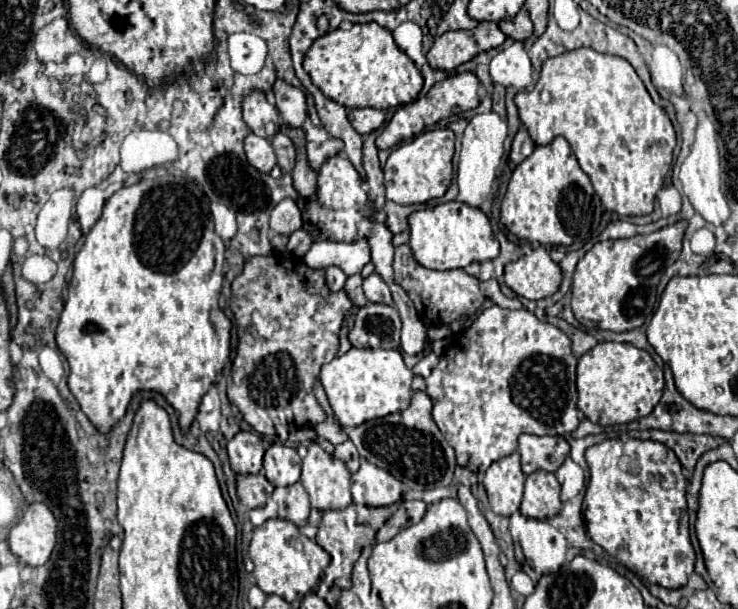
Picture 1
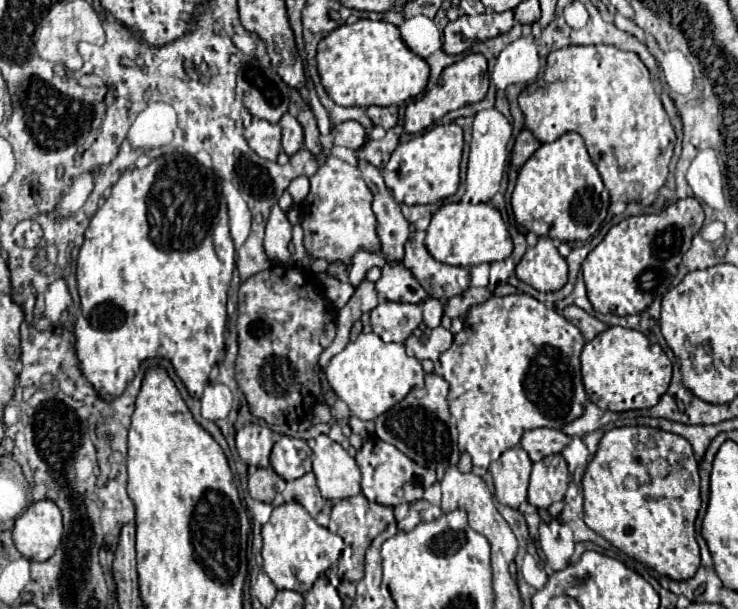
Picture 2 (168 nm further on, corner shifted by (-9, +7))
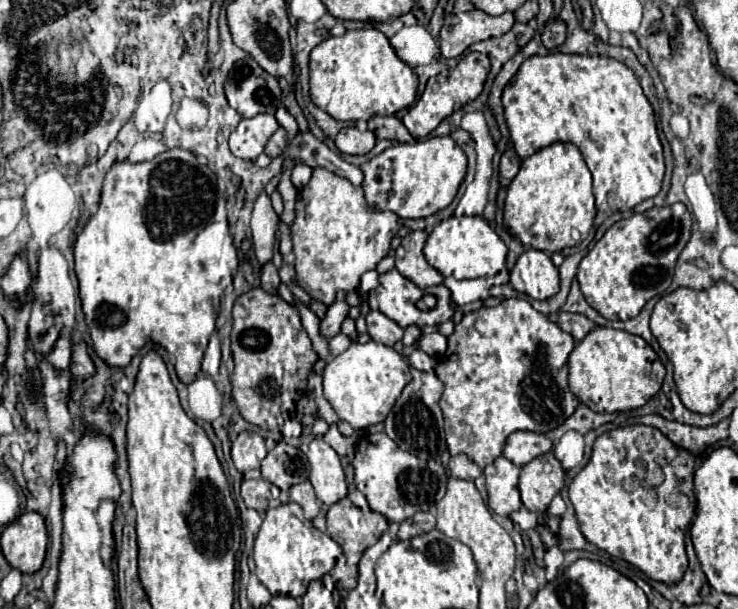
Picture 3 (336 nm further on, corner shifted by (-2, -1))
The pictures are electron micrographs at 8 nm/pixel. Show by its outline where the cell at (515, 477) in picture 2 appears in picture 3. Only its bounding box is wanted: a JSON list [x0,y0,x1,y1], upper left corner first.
[483,457,522,515]

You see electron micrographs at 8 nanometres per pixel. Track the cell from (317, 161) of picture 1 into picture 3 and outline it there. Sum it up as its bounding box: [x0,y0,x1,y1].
[335,127,375,155]

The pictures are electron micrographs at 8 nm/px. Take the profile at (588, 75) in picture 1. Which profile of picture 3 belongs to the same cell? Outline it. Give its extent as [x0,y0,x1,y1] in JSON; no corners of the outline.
[503,55,665,215]

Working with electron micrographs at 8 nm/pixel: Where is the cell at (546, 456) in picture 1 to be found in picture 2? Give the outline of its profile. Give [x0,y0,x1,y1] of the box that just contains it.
[520,427,570,461]

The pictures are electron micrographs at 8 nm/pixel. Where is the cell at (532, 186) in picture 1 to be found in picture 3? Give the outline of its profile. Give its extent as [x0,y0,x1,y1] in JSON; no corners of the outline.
[505,143,597,253]

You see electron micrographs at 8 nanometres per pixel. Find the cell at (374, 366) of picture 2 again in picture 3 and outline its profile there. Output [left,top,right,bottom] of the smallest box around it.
[323,343,411,429]

